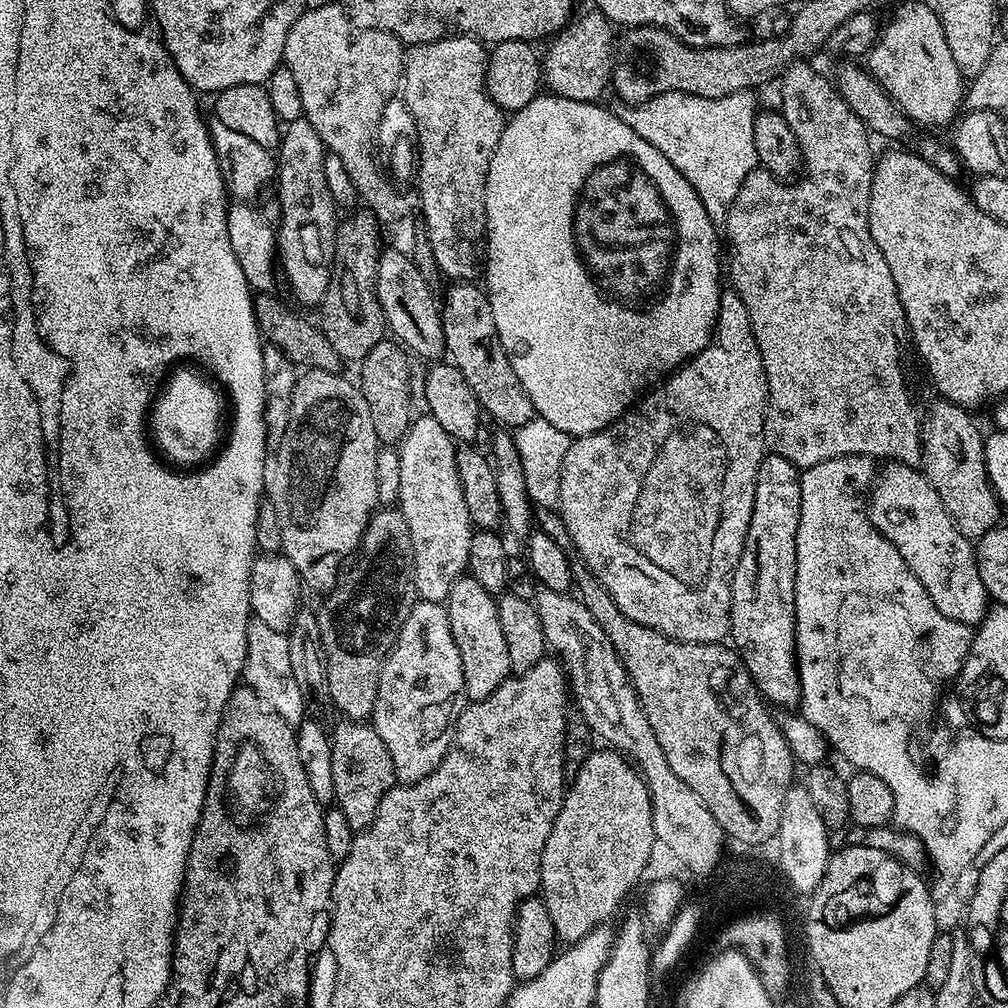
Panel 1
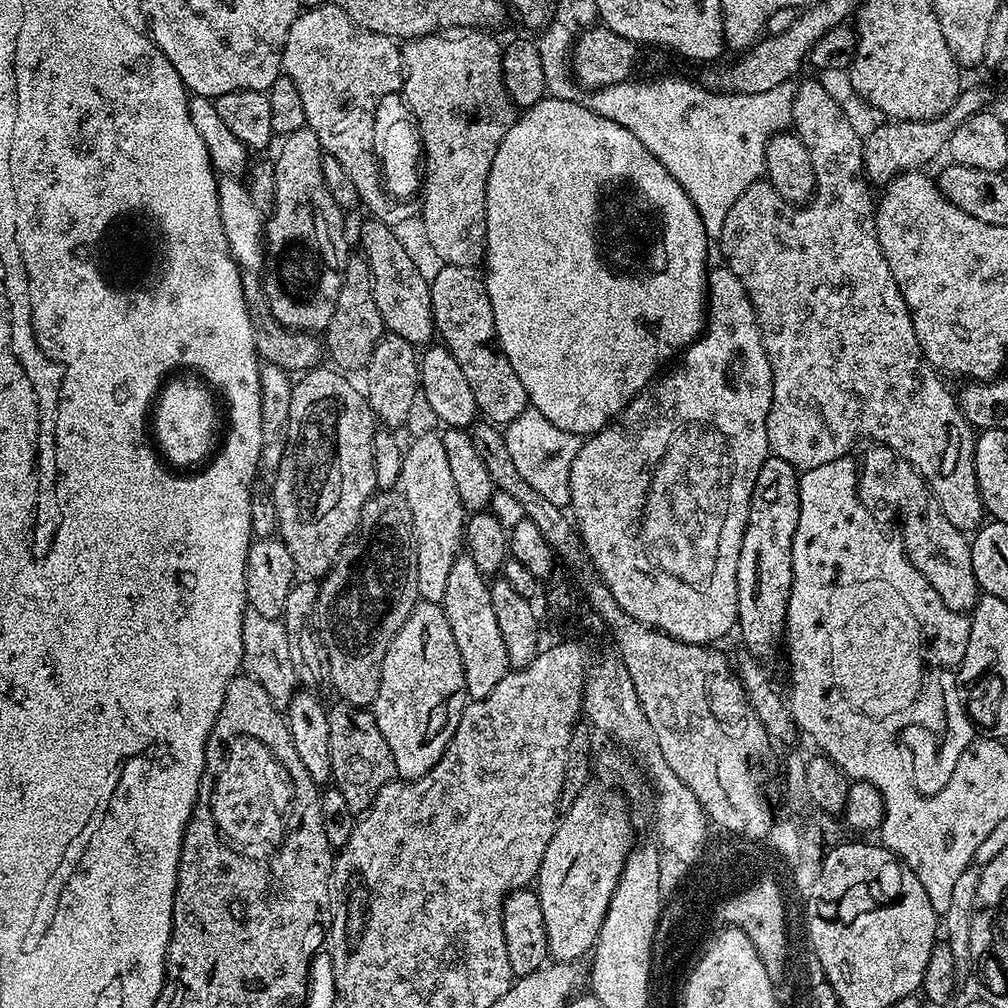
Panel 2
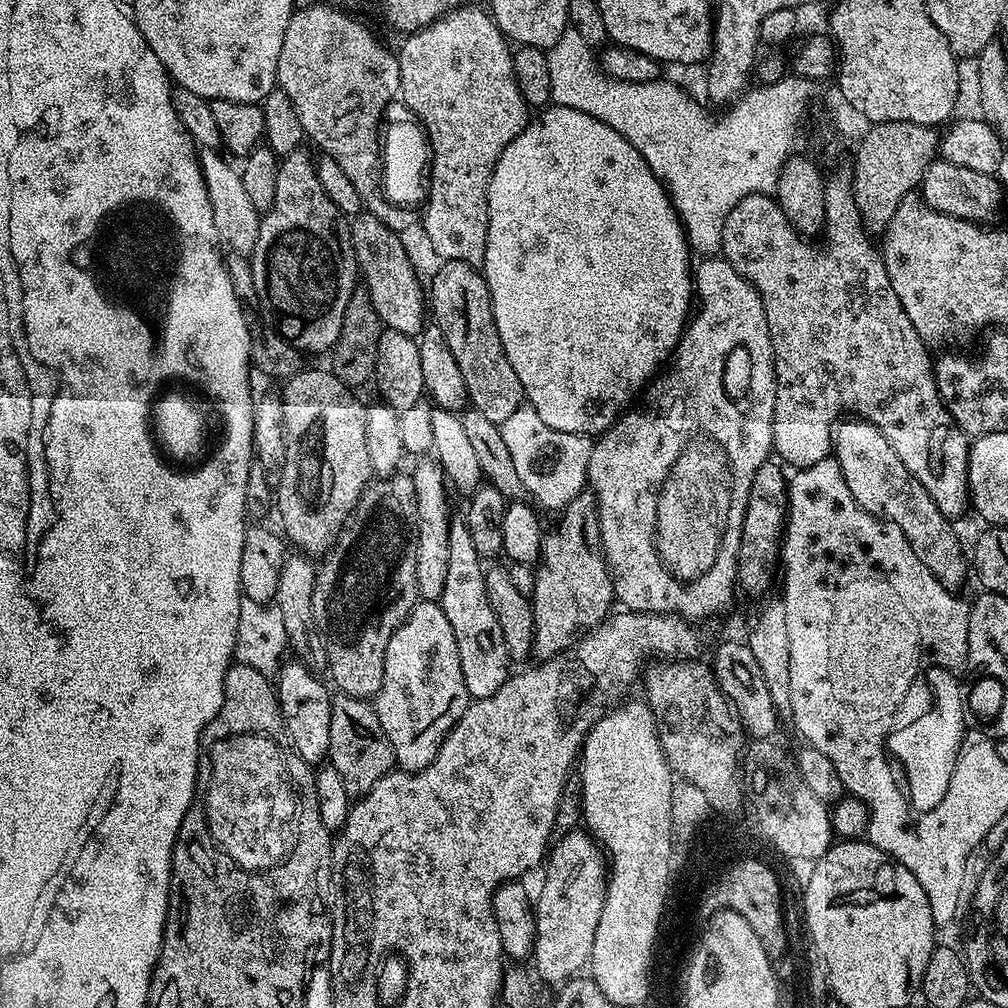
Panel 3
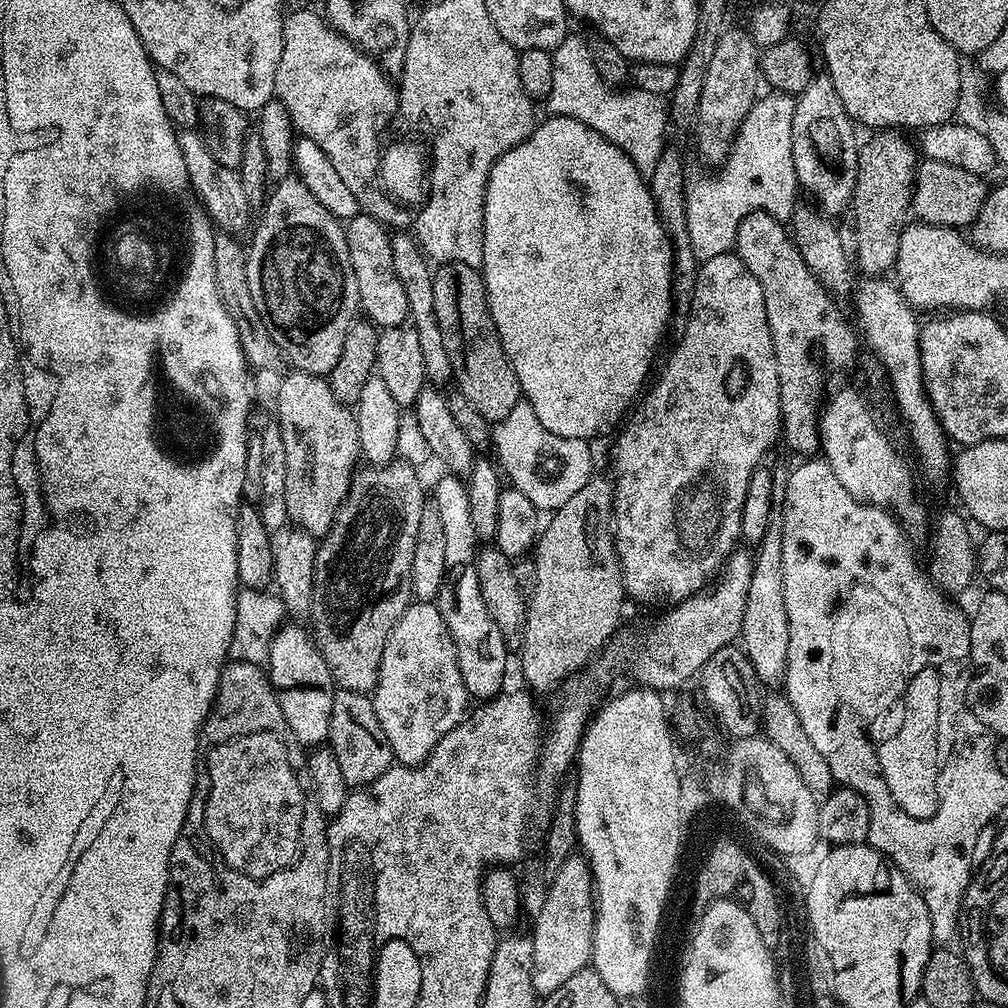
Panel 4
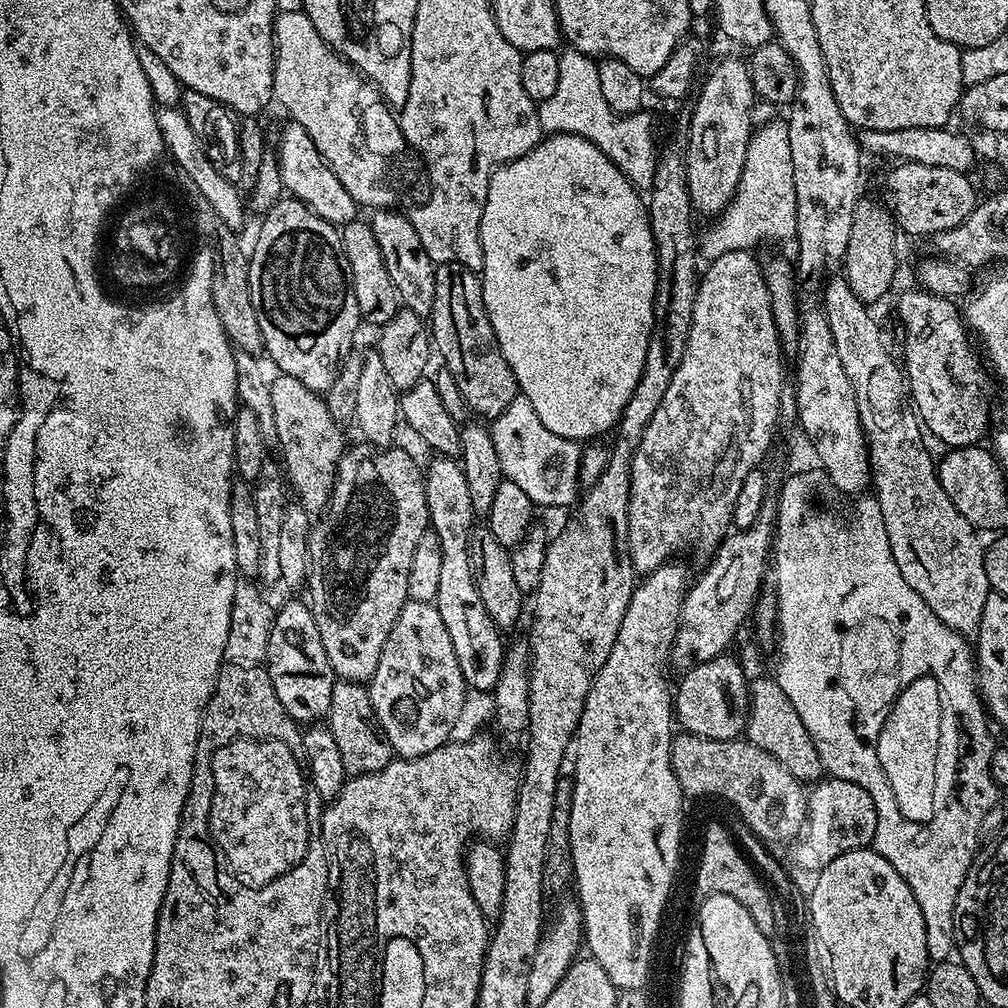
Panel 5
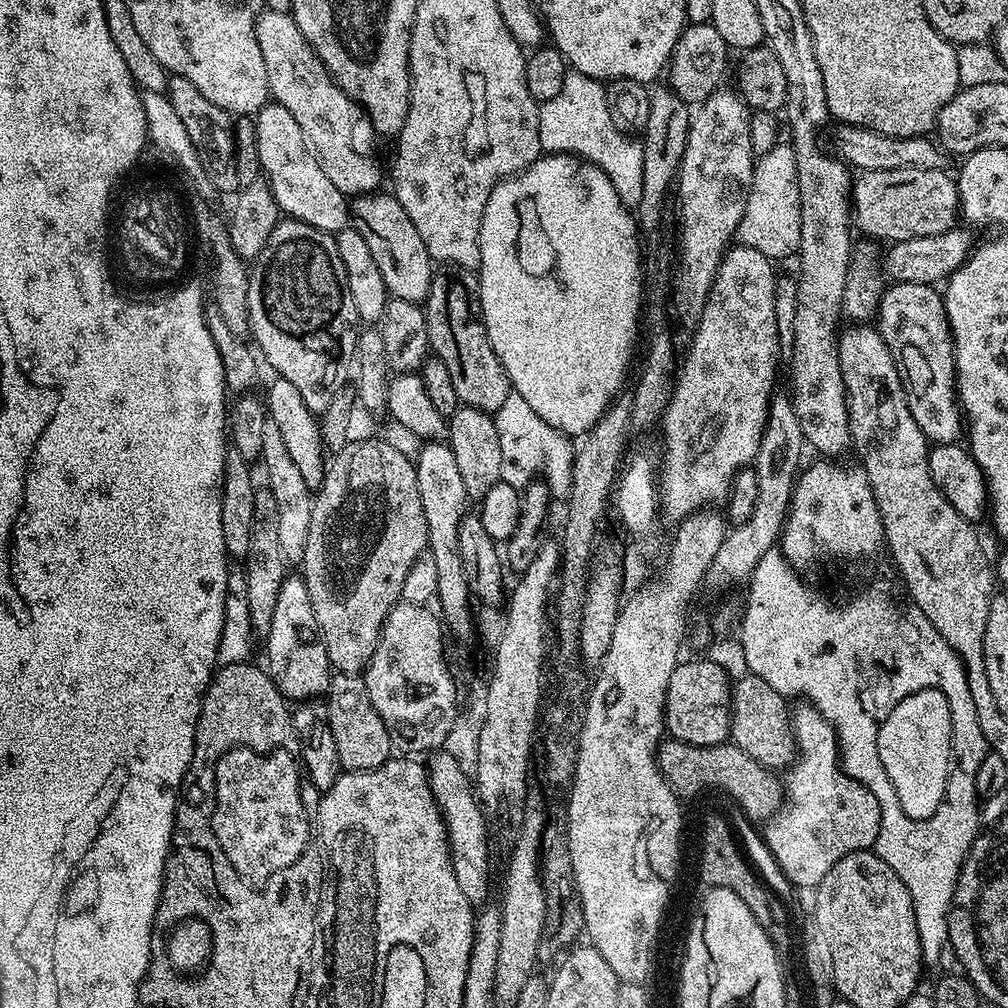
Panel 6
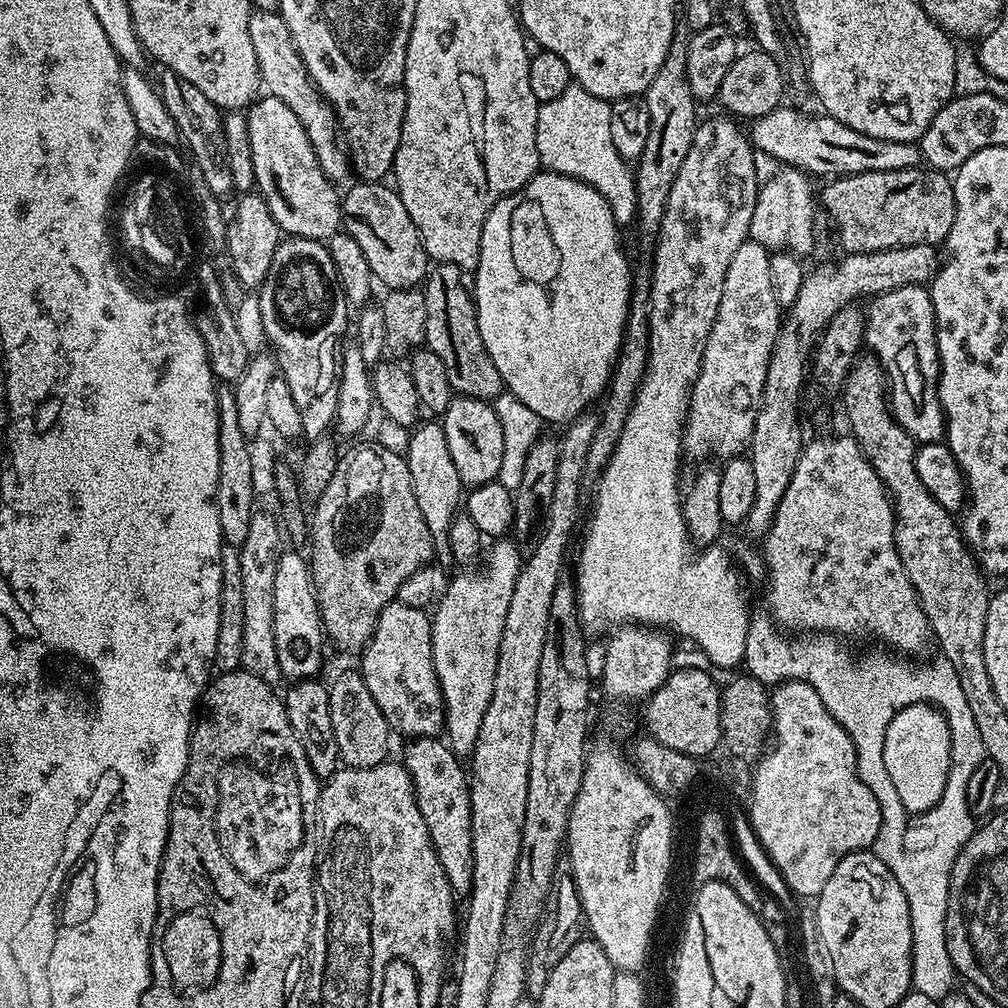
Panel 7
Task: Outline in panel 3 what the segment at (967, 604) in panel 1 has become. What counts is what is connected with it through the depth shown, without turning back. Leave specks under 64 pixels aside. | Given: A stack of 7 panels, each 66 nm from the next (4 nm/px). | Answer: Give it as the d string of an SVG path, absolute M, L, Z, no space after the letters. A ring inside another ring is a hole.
M859 418L841 419L834 428L834 458L838 466L842 466L842 478L846 478L846 486L850 486L850 494L854 494L858 506L872 516L887 517L891 523L896 524L898 530L906 534L906 542L910 542L914 554L922 558L922 566L926 566L926 570L930 570L930 574L934 574L934 578L938 578L942 586L960 590L964 579L970 576L970 560L966 555L966 548L964 552L955 530L952 529L955 527L950 523L948 517L942 514L942 510L934 506L934 498L926 494L926 486L922 486L922 482L918 482L918 478L914 478L914 474L910 474L910 470L902 466L902 458L898 458L886 434L882 434L878 426Z

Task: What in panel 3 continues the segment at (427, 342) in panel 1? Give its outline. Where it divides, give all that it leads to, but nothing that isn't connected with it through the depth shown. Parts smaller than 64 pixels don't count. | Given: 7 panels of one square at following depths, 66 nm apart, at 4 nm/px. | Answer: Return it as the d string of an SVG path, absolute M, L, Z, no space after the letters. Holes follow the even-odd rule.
M361 210L357 216L351 217L348 233L363 287L381 325L394 332L419 337L426 325L426 288L402 248L399 232L390 230L390 226L386 226L386 222L372 212Z

